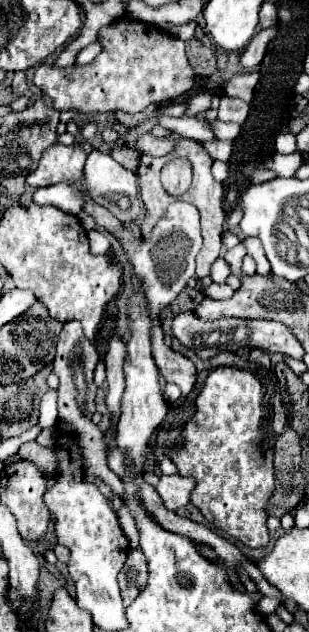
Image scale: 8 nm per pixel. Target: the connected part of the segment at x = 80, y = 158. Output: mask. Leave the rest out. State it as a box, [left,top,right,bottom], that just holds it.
[26,144,86,186]

